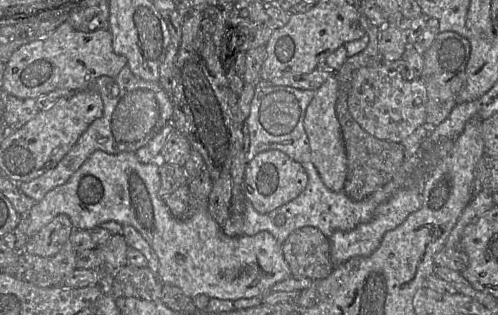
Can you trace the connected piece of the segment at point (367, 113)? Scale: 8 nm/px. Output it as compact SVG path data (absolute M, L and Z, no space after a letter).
M404 59L382 62L377 66L358 69L352 78L348 94L348 108L355 121L369 134L378 139L399 142L413 134L426 123L427 90L420 78L407 79L409 67Z

